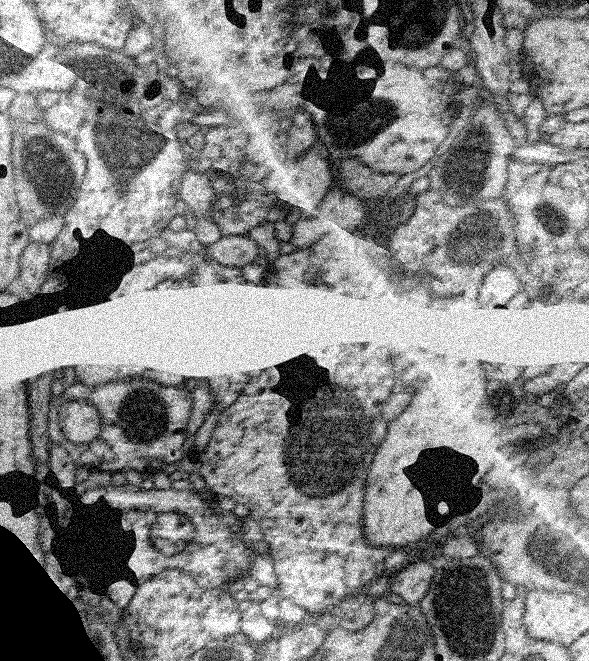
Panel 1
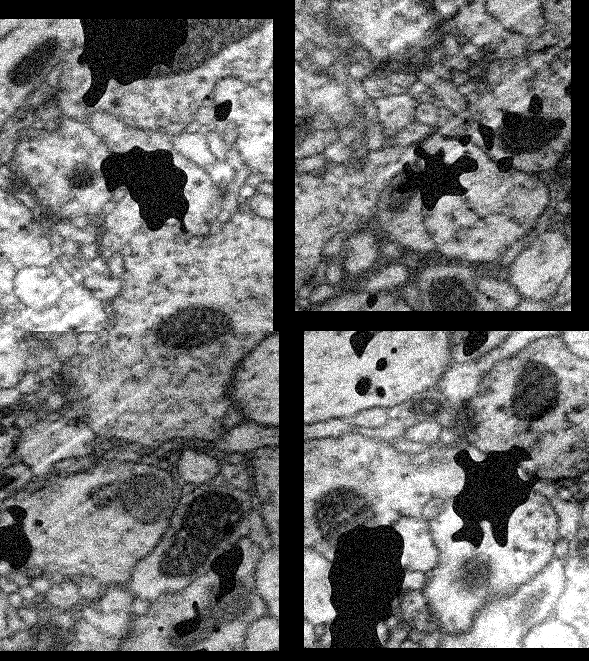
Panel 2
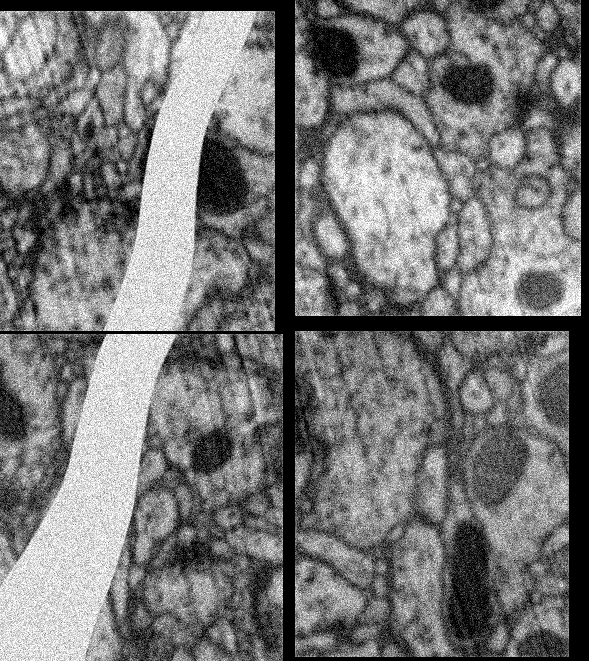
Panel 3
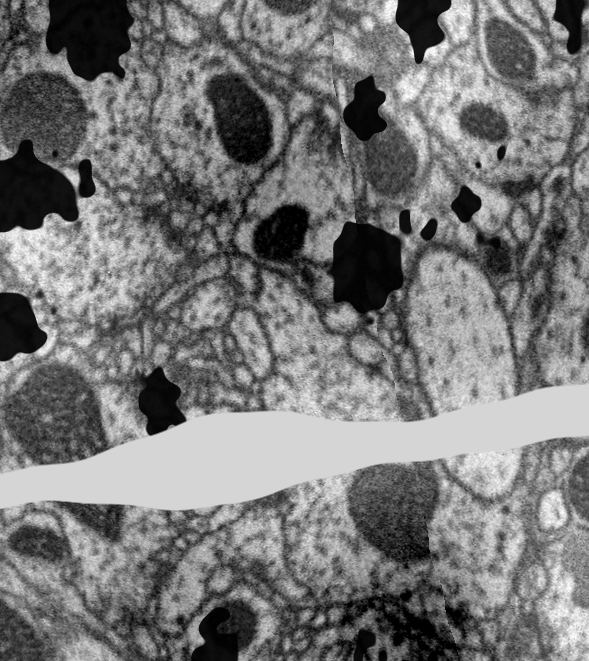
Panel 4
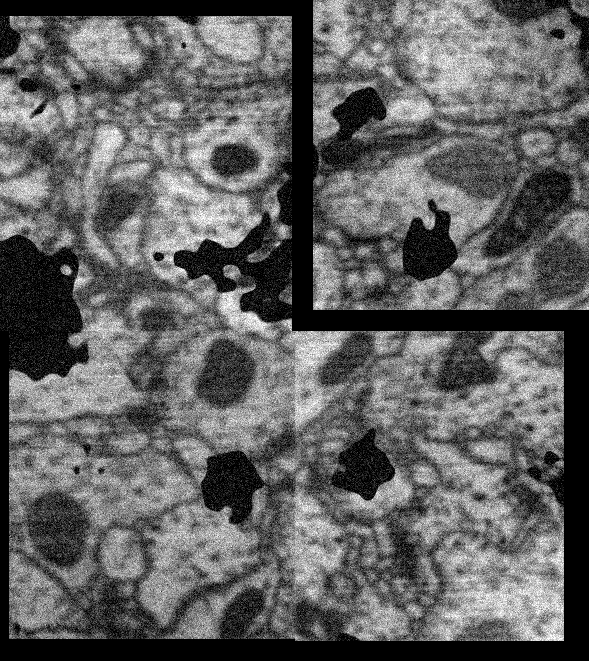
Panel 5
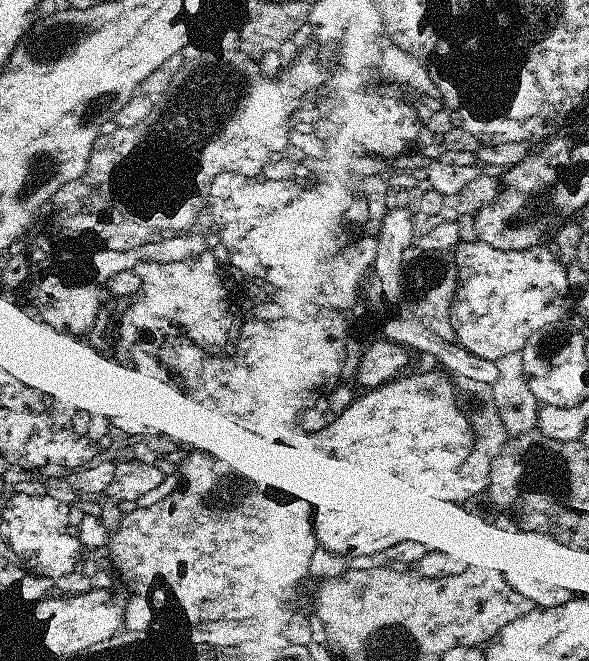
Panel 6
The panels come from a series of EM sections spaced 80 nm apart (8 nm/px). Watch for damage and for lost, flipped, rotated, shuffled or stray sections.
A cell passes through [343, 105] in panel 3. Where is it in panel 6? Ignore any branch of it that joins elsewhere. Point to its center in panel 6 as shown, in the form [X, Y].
[517, 406]

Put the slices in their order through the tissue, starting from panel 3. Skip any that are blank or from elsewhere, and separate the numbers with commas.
3, 6, 5, 2, 4, 1

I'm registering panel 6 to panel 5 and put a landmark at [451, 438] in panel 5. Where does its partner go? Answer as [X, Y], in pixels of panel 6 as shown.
[147, 240]

